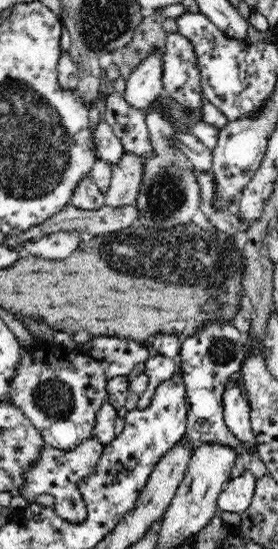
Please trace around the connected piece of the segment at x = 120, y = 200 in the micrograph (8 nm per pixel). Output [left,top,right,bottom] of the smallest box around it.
[104,154,143,208]

